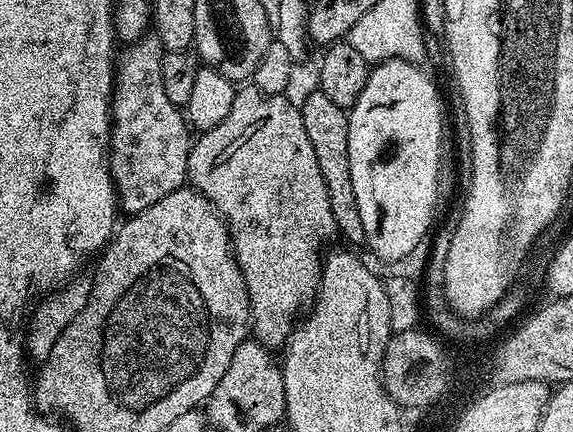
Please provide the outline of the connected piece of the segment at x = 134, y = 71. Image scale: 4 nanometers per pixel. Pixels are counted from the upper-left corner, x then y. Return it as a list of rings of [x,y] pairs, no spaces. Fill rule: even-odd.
[[[150,32],[138,42],[131,42],[126,50],[117,55],[114,71],[114,97],[110,99],[110,148],[108,161],[110,175],[114,178],[114,193],[118,195],[118,204],[123,215],[129,216],[152,208],[159,200],[164,200],[168,192],[183,189],[187,181],[186,169],[192,145],[192,130],[186,115],[164,93],[164,83],[160,73],[160,64],[164,53],[158,35]]]

